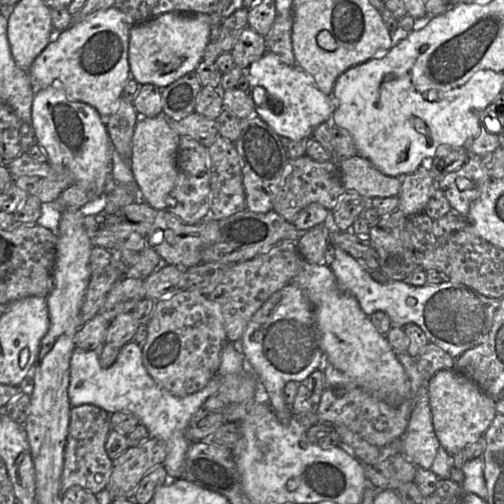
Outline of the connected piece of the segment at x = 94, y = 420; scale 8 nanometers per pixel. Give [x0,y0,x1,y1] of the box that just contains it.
[61,404,112,497]

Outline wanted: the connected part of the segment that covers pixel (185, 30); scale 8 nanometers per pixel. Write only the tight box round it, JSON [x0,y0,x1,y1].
[128,12,210,88]

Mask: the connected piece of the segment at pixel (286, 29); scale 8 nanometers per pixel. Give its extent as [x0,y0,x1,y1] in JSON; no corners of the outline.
[264,14,297,66]

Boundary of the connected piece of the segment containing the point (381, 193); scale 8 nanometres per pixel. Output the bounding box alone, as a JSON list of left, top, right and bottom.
[336,155,400,200]

